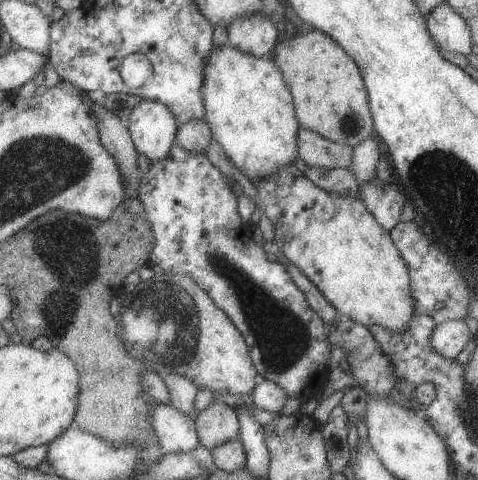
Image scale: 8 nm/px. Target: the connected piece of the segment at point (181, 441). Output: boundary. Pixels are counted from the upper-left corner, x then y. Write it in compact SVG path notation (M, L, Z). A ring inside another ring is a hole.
M154 402L148 409L148 423L164 454L186 453L198 447L193 416L184 415L171 405Z

